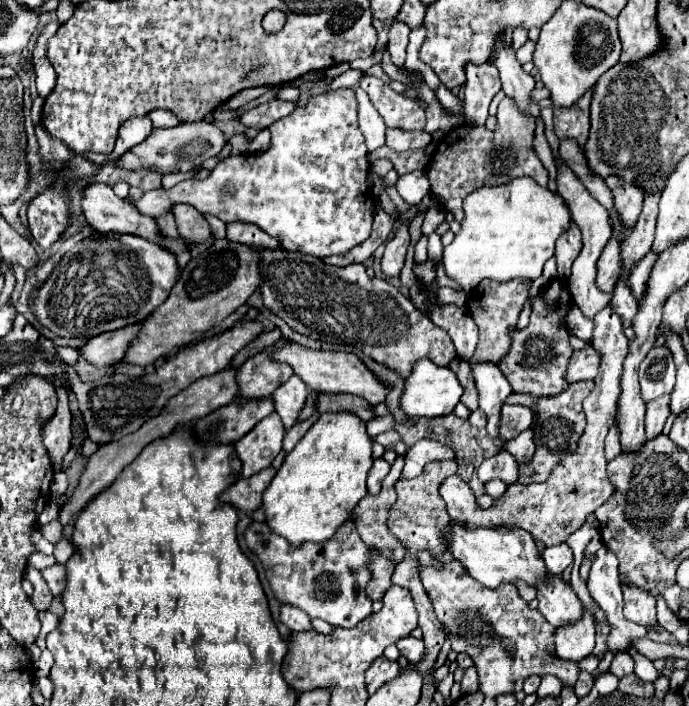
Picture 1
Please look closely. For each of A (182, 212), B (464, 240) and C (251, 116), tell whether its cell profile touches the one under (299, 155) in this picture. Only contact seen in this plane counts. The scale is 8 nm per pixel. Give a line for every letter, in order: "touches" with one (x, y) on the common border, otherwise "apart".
A: touches (188, 204)
B: apart
C: touches (284, 117)

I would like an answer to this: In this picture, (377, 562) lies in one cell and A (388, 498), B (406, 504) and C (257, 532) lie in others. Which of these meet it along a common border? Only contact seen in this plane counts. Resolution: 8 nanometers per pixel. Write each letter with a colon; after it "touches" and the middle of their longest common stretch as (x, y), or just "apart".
A: touches (383, 554)
B: touches (392, 573)
C: touches (370, 576)

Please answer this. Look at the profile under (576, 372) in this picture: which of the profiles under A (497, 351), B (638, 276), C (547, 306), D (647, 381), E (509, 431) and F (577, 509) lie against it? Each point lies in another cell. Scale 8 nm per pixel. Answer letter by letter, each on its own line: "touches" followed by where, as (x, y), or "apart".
A: apart
B: apart
C: touches (567, 368)
D: apart
E: apart
F: touches (600, 363)

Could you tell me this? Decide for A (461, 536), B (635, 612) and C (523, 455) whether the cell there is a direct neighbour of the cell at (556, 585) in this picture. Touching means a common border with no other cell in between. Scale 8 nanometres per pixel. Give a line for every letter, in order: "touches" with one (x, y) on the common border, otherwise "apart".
A: touches (544, 582)
B: apart
C: apart

